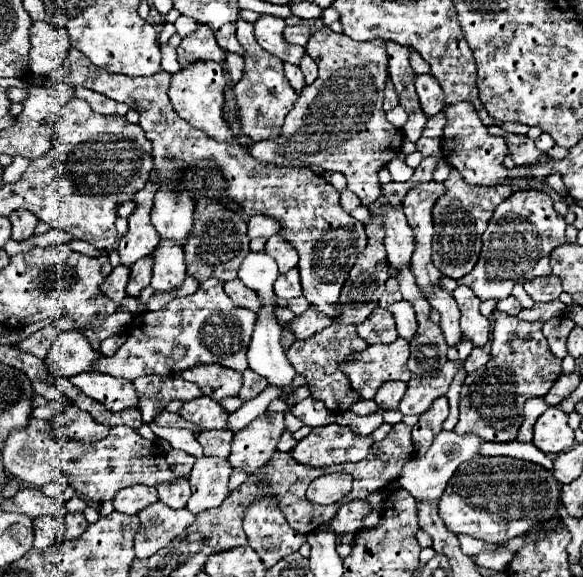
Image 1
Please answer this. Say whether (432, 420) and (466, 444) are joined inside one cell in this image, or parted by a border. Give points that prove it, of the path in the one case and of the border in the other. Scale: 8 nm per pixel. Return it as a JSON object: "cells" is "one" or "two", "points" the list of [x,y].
{"cells":"two","points":[[415,455],[419,456],[427,453],[429,447],[431,447],[431,445],[433,444],[435,437],[439,435],[441,431],[444,430]]}

